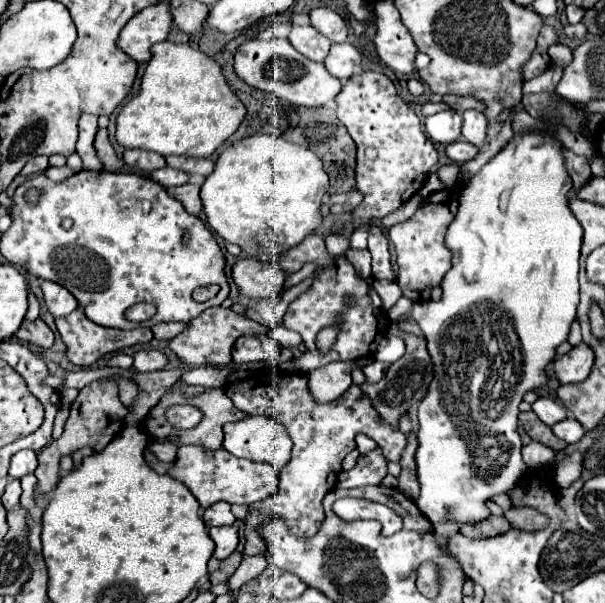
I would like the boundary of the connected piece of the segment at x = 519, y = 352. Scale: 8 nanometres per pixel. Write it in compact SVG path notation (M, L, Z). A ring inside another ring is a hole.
M547 120L545 130L525 130L525 132L515 134L507 142L505 148L501 148L475 176L471 176L469 184L461 190L459 212L447 230L445 242L453 252L453 268L445 274L445 278L441 282L443 298L439 302L433 302L433 300L431 302L415 302L413 310L409 314L421 326L423 336L427 338L427 348L429 348L429 354L433 358L433 370L435 370L429 392L427 392L425 400L421 400L421 404L419 404L419 432L417 432L419 446L417 446L417 454L415 454L417 478L419 478L419 486L421 486L421 492L419 492L419 498L415 500L415 504L429 522L461 522L461 524L483 522L491 516L487 504L495 496L513 490L517 484L521 484L525 480L527 466L521 458L523 444L521 444L521 438L517 432L519 402L521 402L525 392L537 390L539 386L543 386L547 382L547 366L555 358L555 348L567 340L569 328L575 320L575 312L577 312L577 304L579 304L577 274L579 274L579 250L581 250L583 228L577 222L577 218L573 216L573 212L569 210L567 194L569 194L573 182L571 182L571 176L565 168L563 144L555 138L553 130L555 130L555 124L551 120ZM463 334L469 342L477 342L477 344L463 344ZM495 334L499 334L499 344L487 344L491 340L491 336L495 336Z

